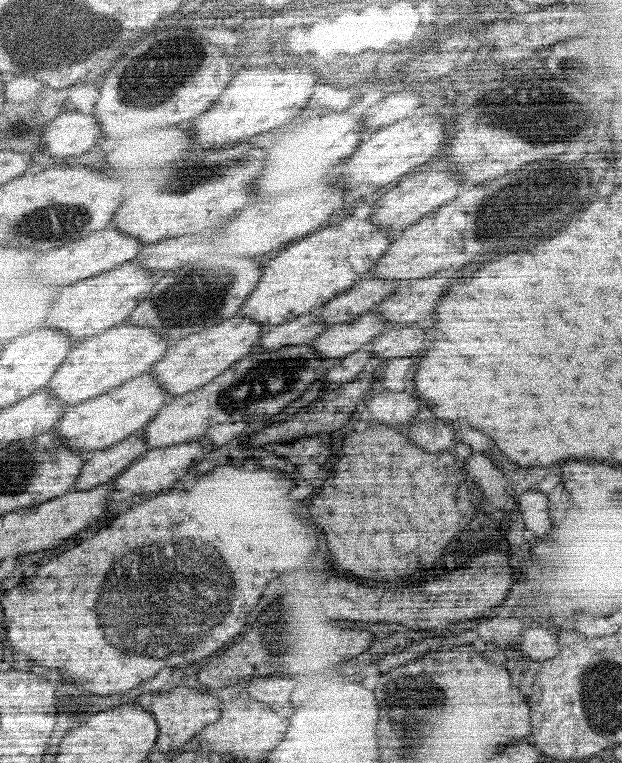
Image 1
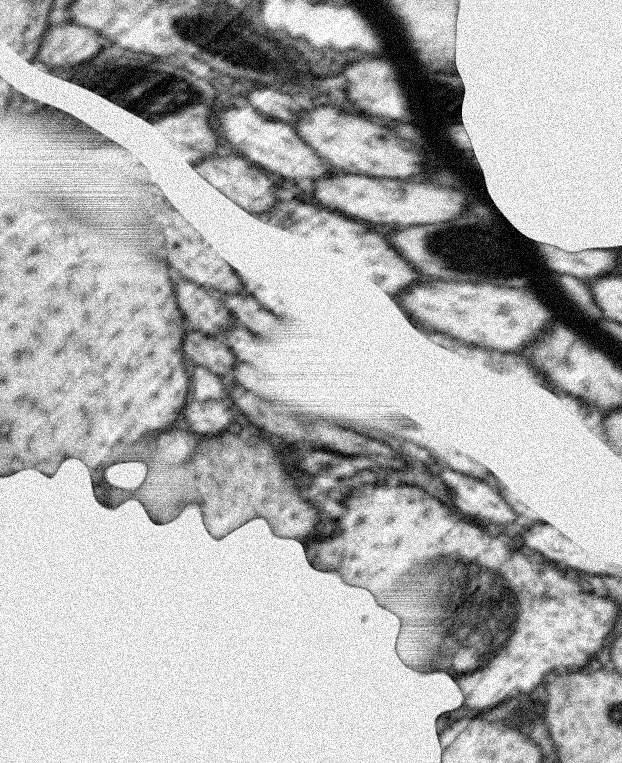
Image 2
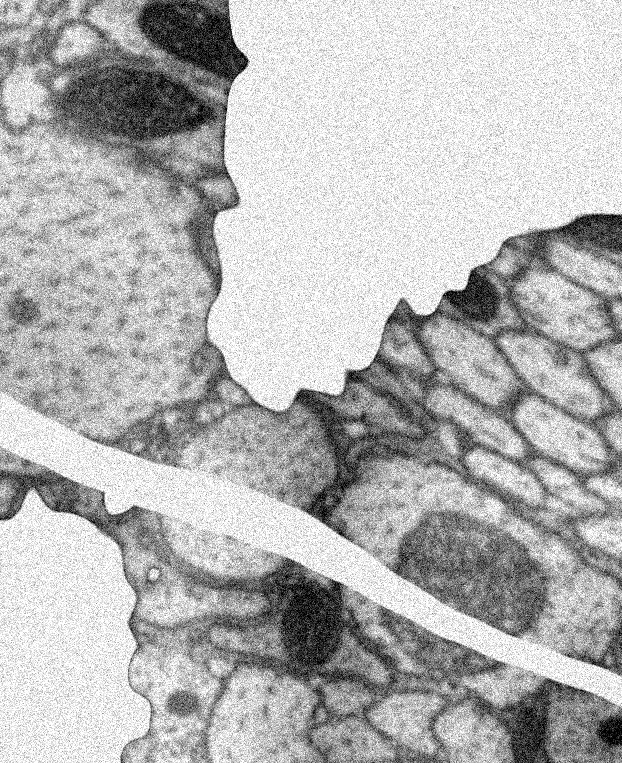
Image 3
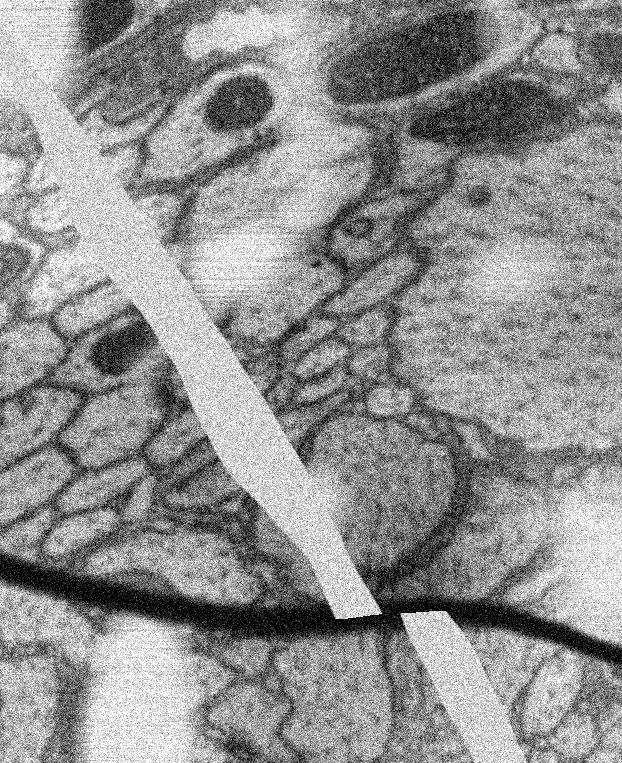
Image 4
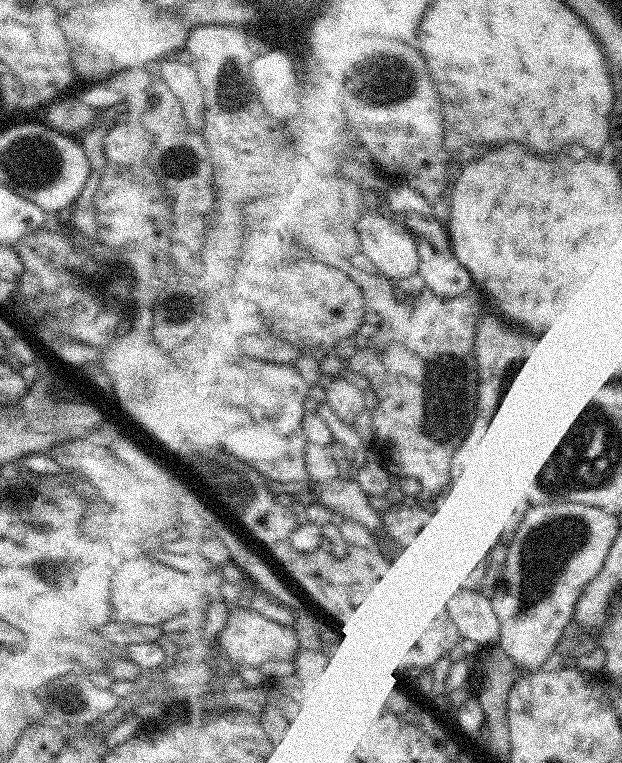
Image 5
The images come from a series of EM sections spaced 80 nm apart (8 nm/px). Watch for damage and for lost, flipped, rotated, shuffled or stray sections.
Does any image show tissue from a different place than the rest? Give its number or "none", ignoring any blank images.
5

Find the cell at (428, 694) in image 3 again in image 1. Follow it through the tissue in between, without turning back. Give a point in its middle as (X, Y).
(180, 713)

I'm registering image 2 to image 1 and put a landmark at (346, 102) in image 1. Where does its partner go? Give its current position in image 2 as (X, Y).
(301, 87)

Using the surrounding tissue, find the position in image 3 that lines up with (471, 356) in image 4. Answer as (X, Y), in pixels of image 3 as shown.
(169, 346)

